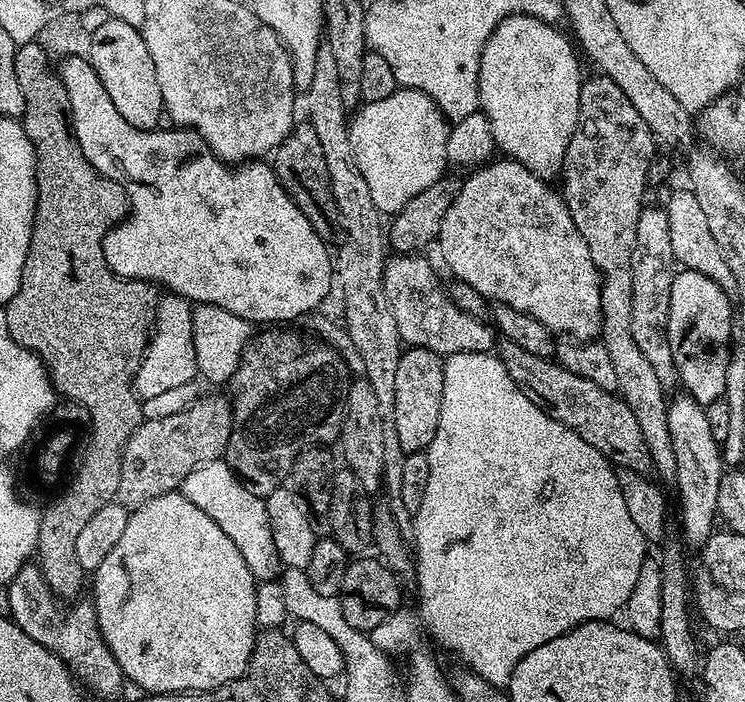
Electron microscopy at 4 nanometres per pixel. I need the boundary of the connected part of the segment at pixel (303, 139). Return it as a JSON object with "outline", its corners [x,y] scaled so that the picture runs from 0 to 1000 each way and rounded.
{"outline":[[[403,174],[393,181],[380,205],[368,218],[368,244],[376,264],[389,276],[389,282],[416,311],[424,332],[442,350],[455,350],[462,343],[462,328],[455,313],[454,293],[450,292],[448,271],[444,268],[444,248],[439,242],[438,224],[432,217],[432,202],[413,174]]]}

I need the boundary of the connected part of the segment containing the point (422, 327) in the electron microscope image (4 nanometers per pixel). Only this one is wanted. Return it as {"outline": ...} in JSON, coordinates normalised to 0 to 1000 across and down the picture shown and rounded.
{"outline":[[[569,362],[528,363],[515,380],[515,413],[534,464],[534,476],[544,491],[570,496],[588,503],[592,510],[662,500],[662,469],[654,460],[650,463],[646,452],[621,444],[616,432],[596,417],[579,373]]]}

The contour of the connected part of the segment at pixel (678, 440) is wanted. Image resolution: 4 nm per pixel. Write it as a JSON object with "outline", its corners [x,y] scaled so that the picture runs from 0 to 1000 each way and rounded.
{"outline":[[[922,561],[902,564],[897,571],[899,630],[905,635],[905,654],[910,675],[905,699],[913,705],[913,752],[919,776],[944,778],[954,766],[964,746],[964,687],[970,681],[974,662],[969,632],[953,614],[953,595],[945,588],[946,577]]]}

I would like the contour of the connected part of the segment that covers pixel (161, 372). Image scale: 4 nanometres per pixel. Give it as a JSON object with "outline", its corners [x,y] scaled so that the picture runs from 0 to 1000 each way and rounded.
{"outline":[[[235,419],[216,420],[209,437],[209,459],[204,480],[199,487],[197,499],[193,500],[191,516],[183,528],[179,541],[179,553],[192,571],[199,573],[207,567],[215,567],[220,561],[250,548],[259,537],[264,537],[264,510],[260,503],[260,456],[258,453],[259,432],[247,422]]]}

